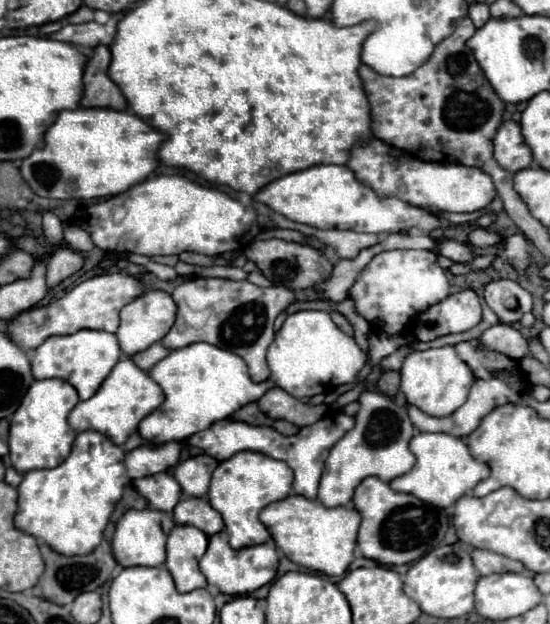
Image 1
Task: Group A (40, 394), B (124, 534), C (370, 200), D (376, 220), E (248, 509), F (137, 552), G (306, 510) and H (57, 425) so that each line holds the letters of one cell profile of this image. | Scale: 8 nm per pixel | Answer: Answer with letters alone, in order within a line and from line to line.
A H
B F
C D
E
G

